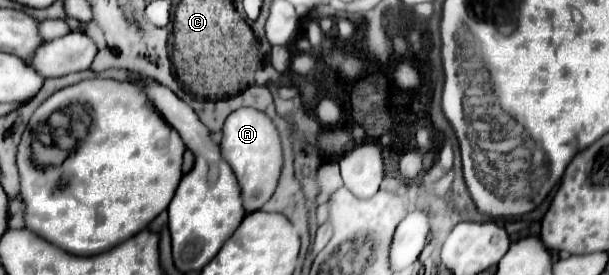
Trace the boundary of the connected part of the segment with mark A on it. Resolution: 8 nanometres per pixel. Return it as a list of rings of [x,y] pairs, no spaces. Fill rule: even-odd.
[[[251,107],[233,111],[227,117],[221,133],[223,133],[221,143],[219,143],[221,155],[231,165],[231,169],[239,181],[245,211],[253,213],[265,205],[265,201],[273,195],[273,191],[277,187],[277,179],[281,173],[281,165],[283,165],[279,133],[265,113],[251,109]]]

